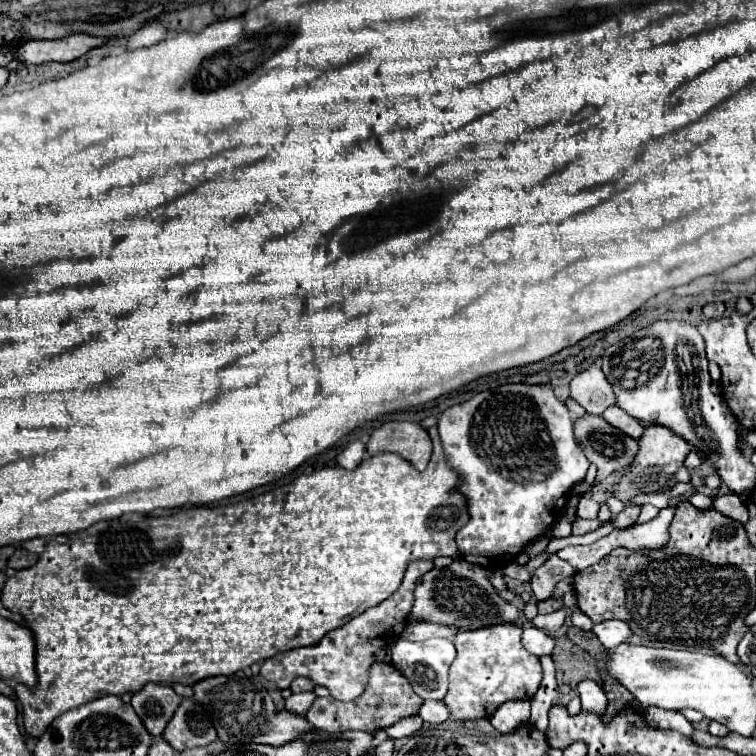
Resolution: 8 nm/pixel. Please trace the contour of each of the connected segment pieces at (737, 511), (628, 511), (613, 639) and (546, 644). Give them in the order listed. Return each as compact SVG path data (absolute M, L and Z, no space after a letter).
M733 493L729 495L721 495L719 499L713 501L713 509L717 509L721 515L737 519L741 523L747 523L747 507L745 501Z
M629 505L619 515L613 515L609 521L613 523L615 529L625 529L625 527L633 525L637 521L637 517L639 517L639 507L637 505Z
M605 621L605 623L597 623L593 627L593 633L599 637L599 641L607 649L613 649L613 647L625 643L633 635L633 631L629 629L629 625L625 621Z
M525 627L523 629L523 645L529 653L541 657L541 655L549 655L553 651L555 641L537 627Z

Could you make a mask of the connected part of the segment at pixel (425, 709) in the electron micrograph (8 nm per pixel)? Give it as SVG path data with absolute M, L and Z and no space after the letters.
M425 701L421 705L421 711L419 711L419 717L427 723L433 723L433 725L439 725L439 723L445 723L449 719L449 707L443 705L443 701Z

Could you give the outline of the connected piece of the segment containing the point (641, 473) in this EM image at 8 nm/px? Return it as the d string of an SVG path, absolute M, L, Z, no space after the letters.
M661 425L645 427L645 431L639 439L639 451L637 451L637 455L633 459L633 465L631 465L631 473L623 475L621 481L611 489L613 497L627 503L635 495L659 493L663 487L671 485L671 477L683 467L683 461L685 461L689 451L691 451L689 443L685 443L679 435L673 435L667 427L661 427Z

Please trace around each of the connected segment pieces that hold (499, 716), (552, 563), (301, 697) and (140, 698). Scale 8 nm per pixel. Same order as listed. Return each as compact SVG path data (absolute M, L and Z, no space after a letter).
M513 699L509 703L503 703L497 713L489 717L491 725L499 733L513 731L525 723L529 723L529 701L527 699Z
M557 555L549 557L549 559L545 561L545 565L541 565L541 567L535 571L535 575L533 575L533 579L531 579L531 587L533 587L535 597L537 597L539 601L549 599L549 597L553 595L555 585L557 585L561 579L569 577L569 575L571 575L569 563L561 561Z
M293 693L291 697L287 697L287 709L299 715L305 715L313 699L315 699L315 693Z
M157 683L145 685L143 691L135 693L131 699L135 713L141 717L145 729L153 737L159 737L163 733L179 703L181 697L173 691L173 687L157 685Z

